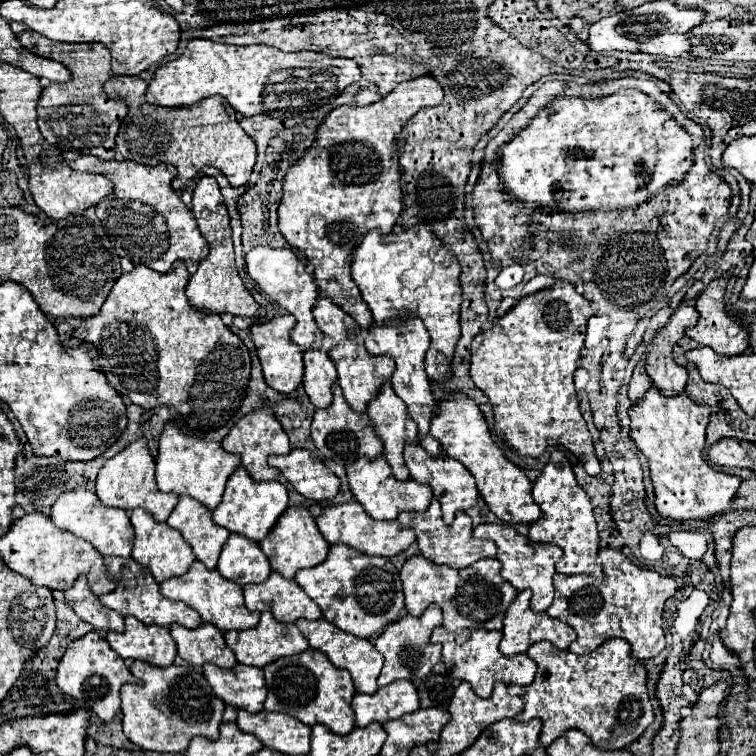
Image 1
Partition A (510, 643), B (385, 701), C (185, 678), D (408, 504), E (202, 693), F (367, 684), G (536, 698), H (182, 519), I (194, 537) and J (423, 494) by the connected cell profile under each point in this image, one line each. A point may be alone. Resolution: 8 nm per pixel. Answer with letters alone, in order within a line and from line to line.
A
B
C E
D J
F
G
H I

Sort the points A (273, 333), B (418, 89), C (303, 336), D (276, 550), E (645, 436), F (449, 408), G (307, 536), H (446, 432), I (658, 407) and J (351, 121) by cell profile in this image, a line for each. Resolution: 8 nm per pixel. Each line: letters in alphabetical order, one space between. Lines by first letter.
A
B J
C
D G
E I
F H

